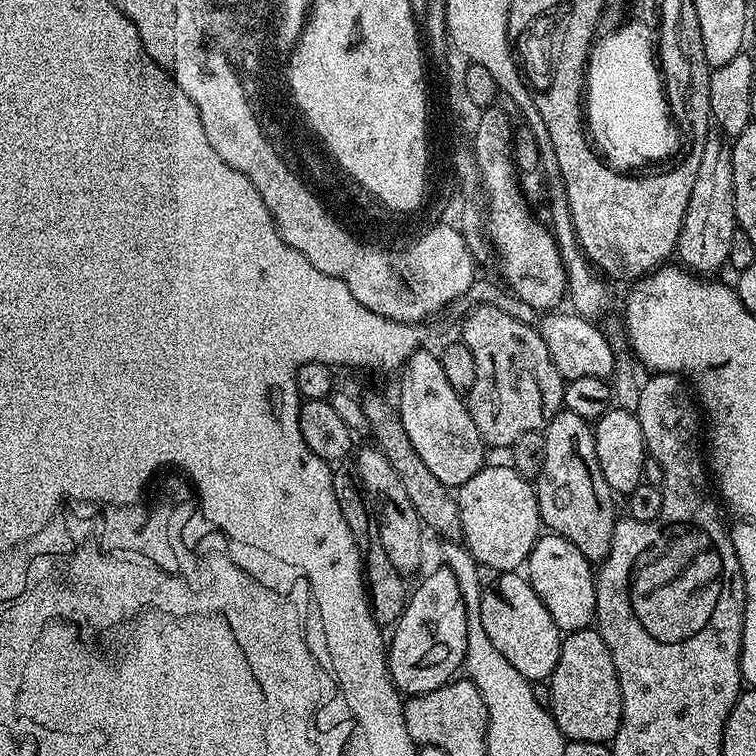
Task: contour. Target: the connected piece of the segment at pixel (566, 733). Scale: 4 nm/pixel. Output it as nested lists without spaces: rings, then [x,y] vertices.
[[[595,627],[569,632],[561,639],[551,684],[550,711],[565,741],[608,744],[615,738],[622,718],[622,690],[614,670],[614,658]]]

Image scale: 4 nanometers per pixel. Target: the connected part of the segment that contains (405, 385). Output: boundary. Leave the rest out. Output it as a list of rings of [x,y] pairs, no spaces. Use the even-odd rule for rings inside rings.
[[[421,346],[414,354],[410,354],[399,373],[398,409],[403,429],[419,457],[426,462],[427,469],[445,487],[456,490],[461,484],[470,482],[470,478],[474,478],[474,474],[485,467],[486,445],[482,434],[478,434],[478,426],[474,426],[474,418],[468,413],[465,397],[456,392],[454,386],[450,386],[439,355],[435,351],[427,352],[426,348]]]

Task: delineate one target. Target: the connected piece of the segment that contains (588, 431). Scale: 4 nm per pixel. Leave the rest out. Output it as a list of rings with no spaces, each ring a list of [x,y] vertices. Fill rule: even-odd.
[[[561,410],[542,431],[546,442],[546,462],[542,462],[542,474],[535,481],[534,487],[543,527],[549,533],[574,542],[574,546],[578,546],[578,550],[582,550],[582,554],[590,562],[602,562],[610,554],[610,546],[614,538],[618,519],[617,497],[602,474],[602,466],[598,466],[598,450],[593,425],[589,421],[578,418],[578,414]]]

